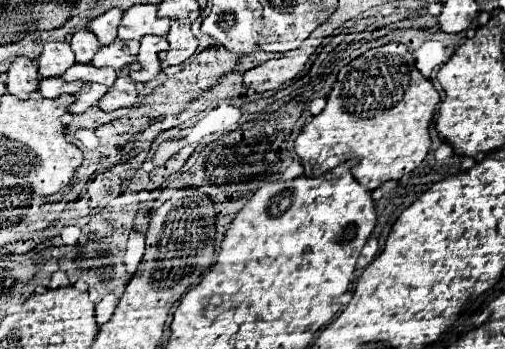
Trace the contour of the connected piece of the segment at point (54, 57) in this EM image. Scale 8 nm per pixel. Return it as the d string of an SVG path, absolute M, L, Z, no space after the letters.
M45 43L37 63L39 63L39 75L43 79L61 77L75 63L75 53L71 51L69 43Z

